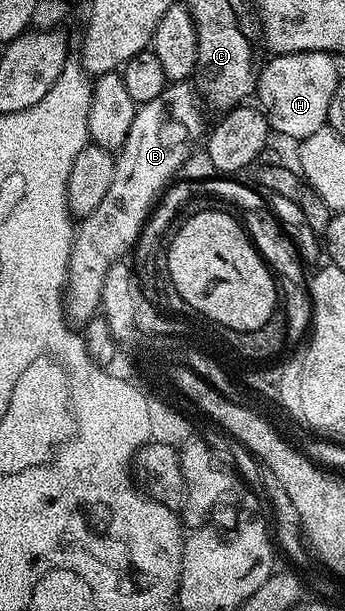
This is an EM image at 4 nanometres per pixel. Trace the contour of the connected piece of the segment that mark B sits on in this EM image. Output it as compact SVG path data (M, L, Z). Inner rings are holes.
M190 82L170 84L161 97L153 97L153 101L138 104L133 125L129 125L123 146L115 155L113 181L101 205L97 205L93 213L82 216L71 243L65 311L72 324L86 325L100 314L101 285L105 283L105 273L111 264L120 262L126 256L123 255L126 251L128 254L134 248L161 193L178 176L175 174L190 157L195 142L198 139L200 142L205 131L202 110L201 96Z

